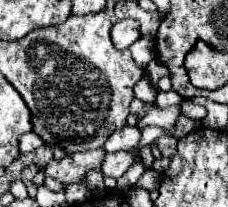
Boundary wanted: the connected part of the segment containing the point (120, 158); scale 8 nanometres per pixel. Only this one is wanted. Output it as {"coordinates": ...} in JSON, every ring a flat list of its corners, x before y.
{"coordinates":[[114,152,114,154,106,154,104,162,102,162,102,174,104,176,112,176,112,178,120,178,134,162,134,154,132,152]]}

